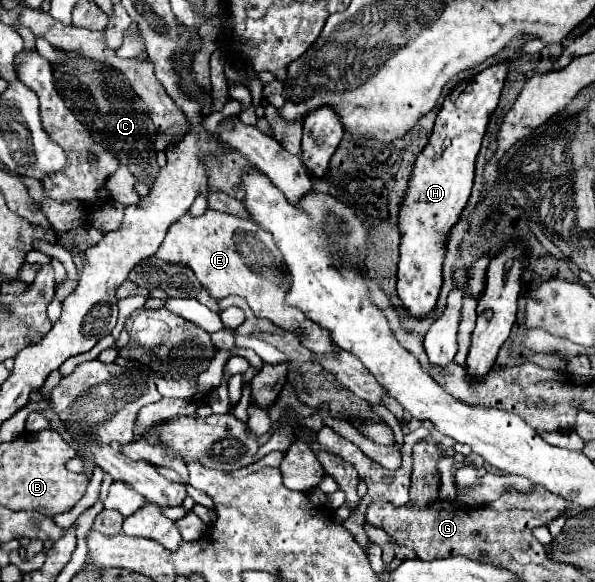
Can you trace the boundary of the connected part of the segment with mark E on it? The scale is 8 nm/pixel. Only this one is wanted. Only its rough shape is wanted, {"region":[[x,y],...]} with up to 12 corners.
{"region":[[217,210],[185,214],[155,256],[185,262],[219,300],[335,354],[329,330],[285,302],[271,234]]}

